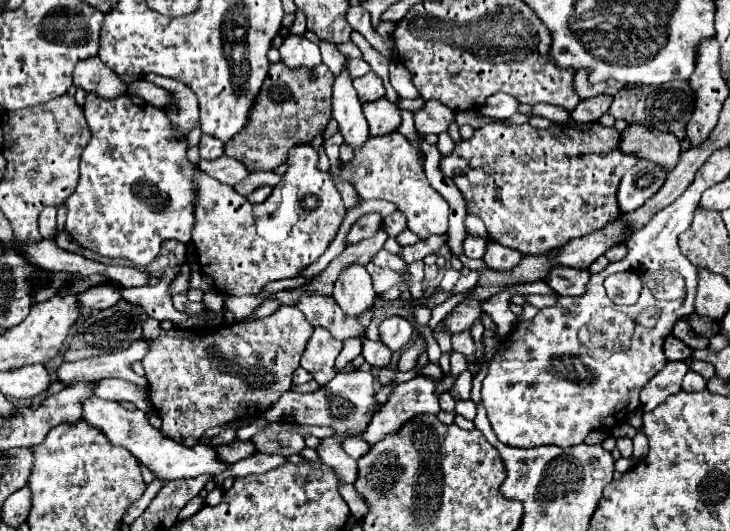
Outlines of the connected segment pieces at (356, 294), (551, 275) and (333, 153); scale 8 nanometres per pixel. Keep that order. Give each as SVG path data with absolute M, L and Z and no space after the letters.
M354 264L342 270L334 284L334 298L346 316L358 318L368 306L374 304L376 292L372 288L370 274L366 266Z
M554 266L546 274L544 282L560 296L580 296L586 290L588 278L590 278L588 270L572 270L568 266Z
M336 132L334 136L330 136L330 138L324 140L324 152L330 158L330 162L338 162L338 150L340 150L342 142L344 140L342 140L342 134L340 132Z

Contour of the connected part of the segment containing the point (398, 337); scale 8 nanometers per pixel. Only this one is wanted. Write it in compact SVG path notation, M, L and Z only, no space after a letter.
M392 316L392 318L382 320L382 324L380 324L380 340L392 352L404 348L408 344L410 336L412 336L412 326L410 326L410 322L406 318Z

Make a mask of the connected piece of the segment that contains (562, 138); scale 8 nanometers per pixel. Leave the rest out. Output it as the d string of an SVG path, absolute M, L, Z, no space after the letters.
M598 122L588 132L564 124L546 130L532 128L530 124L486 124L478 128L472 138L456 142L454 150L442 158L440 170L456 182L468 212L484 220L492 240L520 250L522 254L542 254L564 246L572 238L600 230L604 222L620 216L616 206L616 186L624 172L636 164L636 156L620 152L616 146L618 138L616 128L606 128Z

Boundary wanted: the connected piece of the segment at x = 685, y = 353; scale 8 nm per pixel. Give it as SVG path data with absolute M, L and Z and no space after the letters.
M674 336L666 338L666 342L664 342L664 354L666 354L668 360L682 360L682 362L692 360L692 350L684 342L680 342L678 338L674 338Z

